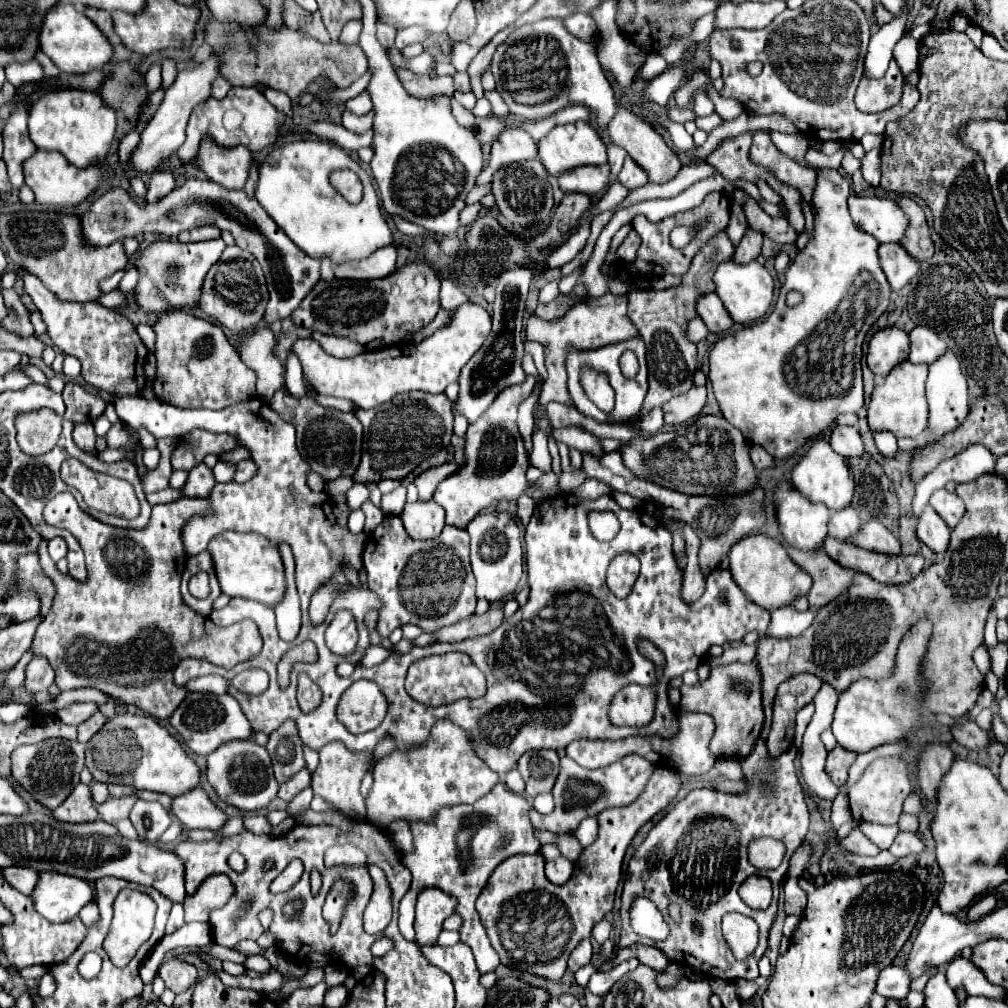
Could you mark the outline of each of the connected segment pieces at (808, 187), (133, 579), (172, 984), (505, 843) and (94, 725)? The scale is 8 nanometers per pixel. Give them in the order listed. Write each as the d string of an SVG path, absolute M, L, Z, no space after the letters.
M755 132L753 146L749 150L749 158L753 164L763 166L767 172L773 172L773 176L779 178L783 184L787 182L791 188L797 188L801 196L807 202L811 202L811 192L815 184L813 168L805 168L793 162L787 154L779 152L779 148L771 144L769 132Z
M69 492L55 496L47 504L43 512L45 522L51 526L62 526L81 542L87 568L85 582L77 582L69 574L57 572L56 565L53 565L53 560L49 556L46 541L41 541L40 565L44 573L53 580L57 594L51 612L41 620L29 650L35 656L47 656L47 660L51 660L51 666L55 668L55 684L61 692L71 688L97 688L113 700L119 700L123 704L135 704L145 714L157 720L167 720L173 714L173 710L183 702L183 698L189 694L185 686L179 688L173 682L175 666L183 658L189 656L209 658L210 663L231 669L259 654L261 636L253 620L241 620L233 626L219 628L211 620L207 622L205 616L197 616L195 612L191 612L191 608L187 608L187 604L181 598L179 582L185 568L181 528L193 514L201 514L205 510L207 500L181 498L171 504L153 506L153 516L147 528L125 530L103 524L89 516L87 512L83 512Z
M171 958L171 960L161 964L159 976L163 978L163 982L169 990L179 994L179 992L185 992L187 988L191 988L197 982L199 972L195 970L195 966L191 966L187 962L181 962L177 958Z
M499 782L487 796L479 798L471 806L459 804L455 808L441 808L439 816L435 816L431 824L411 824L415 848L411 854L403 854L402 863L411 870L412 883L411 889L400 901L398 919L399 930L407 940L415 940L413 926L417 894L423 890L423 886L438 887L455 896L459 902L455 913L463 918L463 926L459 930L461 942L471 946L479 972L495 972L495 968L499 966L499 956L493 950L483 924L479 922L475 900L487 886L487 880L497 864L519 852L531 854L541 850L539 840L533 836L535 828L527 816L529 808L529 802L521 794L511 792L503 782Z
M95 712L95 716L89 716L83 724L77 726L77 732L79 732L77 740L79 740L79 742L89 742L91 736L105 724L105 720L107 720L107 718L105 718L101 712Z

